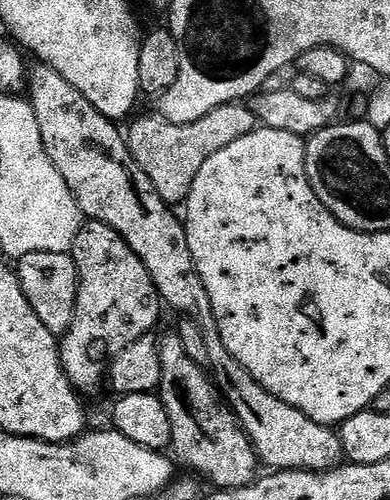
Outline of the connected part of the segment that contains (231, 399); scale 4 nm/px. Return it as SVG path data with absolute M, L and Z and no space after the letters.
M38 61L30 64L27 73L27 91L33 113L37 117L37 125L41 129L41 141L45 145L45 153L49 153L49 161L65 177L65 185L73 193L79 210L88 220L109 225L141 257L145 269L149 269L149 277L153 277L153 285L157 289L160 300L167 303L175 311L180 311L180 316L186 317L197 325L201 333L201 341L205 341L205 353L207 354L206 366L213 376L226 404L243 427L244 433L251 439L255 446L255 454L264 468L276 471L329 471L333 467L344 462L343 446L339 440L338 430L332 429L328 424L313 421L305 413L301 413L293 405L273 397L261 384L253 378L225 349L225 341L221 341L221 333L217 329L217 321L213 313L213 305L209 301L209 293L205 293L205 281L201 281L201 273L197 273L197 265L193 261L193 253L189 253L189 241L187 240L187 228L184 220L174 215L172 208L164 203L162 197L153 189L153 181L145 177L145 173L135 164L135 158L131 156L131 150L127 148L127 141L122 130L118 131L116 124L107 119L57 69L53 69L48 63Z

